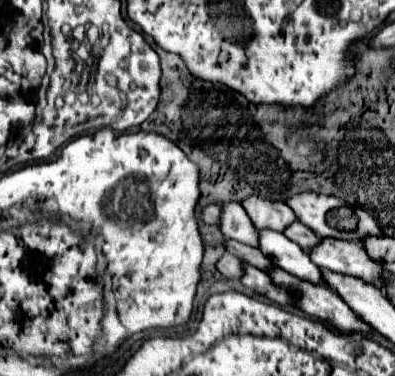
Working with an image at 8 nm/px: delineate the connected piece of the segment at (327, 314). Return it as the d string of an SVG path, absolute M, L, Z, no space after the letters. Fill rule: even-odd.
M272 269L268 271L270 277L274 277L274 283L284 285L292 289L298 295L296 307L304 311L310 317L334 323L334 327L342 333L358 331L358 333L372 333L370 325L366 325L348 305L346 301L330 291L324 285L310 285L308 281L298 281L296 277L290 277L284 269Z

